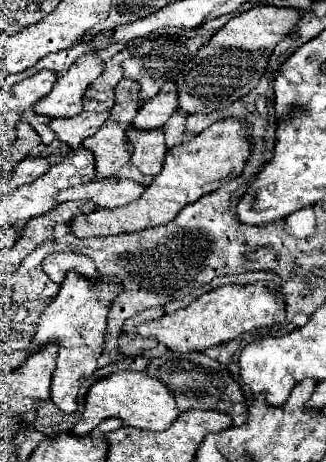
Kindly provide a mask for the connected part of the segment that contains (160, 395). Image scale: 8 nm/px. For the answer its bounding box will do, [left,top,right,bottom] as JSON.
[74,371,180,435]

